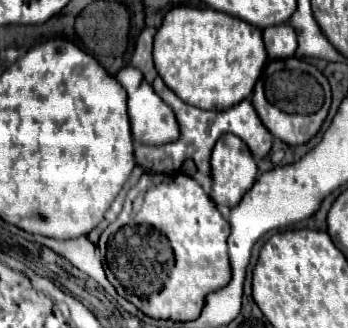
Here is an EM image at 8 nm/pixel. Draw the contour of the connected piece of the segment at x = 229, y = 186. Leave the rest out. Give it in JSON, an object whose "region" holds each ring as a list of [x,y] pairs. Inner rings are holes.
{"region":[[[230,133],[216,141],[210,167],[210,197],[216,205],[238,205],[242,195],[250,189],[250,185],[254,185],[258,175],[258,167],[252,159],[250,149],[246,149],[246,143],[240,137],[234,137]]]}

